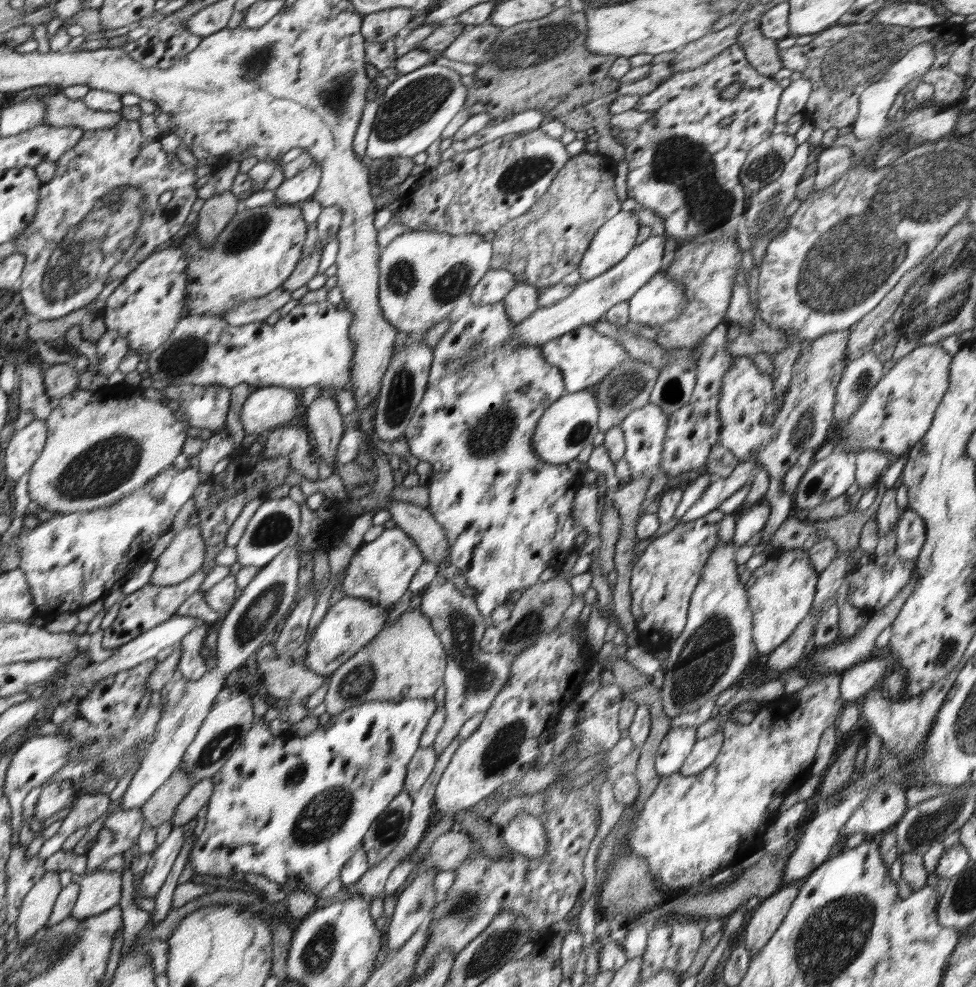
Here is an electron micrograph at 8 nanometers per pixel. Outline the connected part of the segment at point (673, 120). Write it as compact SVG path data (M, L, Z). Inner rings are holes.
M732 44L732 46L726 48L721 54L718 54L716 58L712 58L708 64L704 64L704 66L700 66L700 68L674 74L674 76L671 76L668 81L658 86L658 88L650 92L650 94L642 95L638 100L638 105L636 105L634 109L640 112L652 113L653 116L638 128L634 130L621 130L620 134L615 136L615 140L624 147L624 161L628 163L627 198L634 198L634 200L638 202L639 208L650 208L656 215L662 216L666 234L672 236L672 238L677 240L680 244L692 243L692 240L696 243L706 243L709 242L708 237L710 239L722 237L737 238L738 224L744 221L742 216L745 212L744 198L746 198L739 179L740 168L745 162L751 148L760 144L762 140L766 140L766 138L771 135L774 126L776 126L775 114L777 113L782 92L783 89L782 86L779 86L779 82L776 82L772 77L760 74L748 63L742 48L738 46L738 44ZM732 83L740 83L740 85L742 85L740 94L738 94L736 98L732 98L732 100L720 98L720 93L722 93L728 85L732 85Z

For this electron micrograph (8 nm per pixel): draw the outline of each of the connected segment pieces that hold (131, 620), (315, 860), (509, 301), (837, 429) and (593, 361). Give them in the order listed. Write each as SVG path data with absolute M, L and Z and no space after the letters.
M202 568L201 571L197 571L190 579L184 580L180 584L158 586L157 584L148 583L140 590L125 596L124 600L120 601L120 609L116 614L116 618L114 618L114 622L104 630L101 648L122 647L136 639L140 634L144 634L144 632L158 626L161 622L167 621L174 616L174 613L186 598L199 590L199 586L204 582L206 576L207 574L204 573L204 568Z
M376 699L362 703L337 715L331 715L327 723L321 724L313 733L303 737L294 736L283 740L273 736L268 723L259 721L244 735L241 745L232 752L226 764L211 777L214 790L207 804L205 828L196 840L189 854L189 862L195 873L202 875L226 877L236 872L261 874L264 878L277 882L286 893L295 888L301 888L314 894L320 894L322 889L338 879L342 867L349 858L361 849L364 835L374 819L394 800L394 797L404 790L405 779L408 775L408 764L419 748L419 740L426 728L427 722L436 710L436 701L432 699L406 699L398 702L388 702Z
M517 282L500 302L505 305L509 319L516 325L540 308L540 292L532 284Z
M939 343L925 344L909 352L865 396L847 422L834 425L830 438L840 438L836 449L856 454L862 449L903 455L926 434L936 409L949 387L952 357Z
M584 325L550 340L541 347L545 359L550 364L558 365L564 374L565 392L575 393L592 389L612 372L615 366L624 362L629 354L615 339L599 333L592 325Z

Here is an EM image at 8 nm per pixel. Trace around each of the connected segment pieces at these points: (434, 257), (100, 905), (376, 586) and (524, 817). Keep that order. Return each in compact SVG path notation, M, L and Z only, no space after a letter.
M412 231L394 238L381 252L380 268L381 311L397 331L408 332L422 340L425 332L436 323L441 323L455 311L465 311L471 307L473 288L484 278L492 267L493 243L477 234L452 235L436 231Z
M122 869L80 875L79 895L71 915L85 919L116 906L122 898Z
M399 527L385 529L376 540L362 544L358 549L342 579L345 596L366 599L375 605L382 605L388 613L394 602L404 594L414 578L418 566L426 560L425 554L413 538L408 538L405 530Z
M528 813L516 815L501 829L502 840L508 848L526 856L527 859L541 859L549 845L541 820Z

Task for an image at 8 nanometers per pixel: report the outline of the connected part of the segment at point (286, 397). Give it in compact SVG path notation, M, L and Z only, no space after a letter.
M282 386L259 387L251 390L240 410L240 422L246 434L259 434L262 430L276 428L276 426L290 426L294 418L302 418L298 412L298 389L290 389Z

